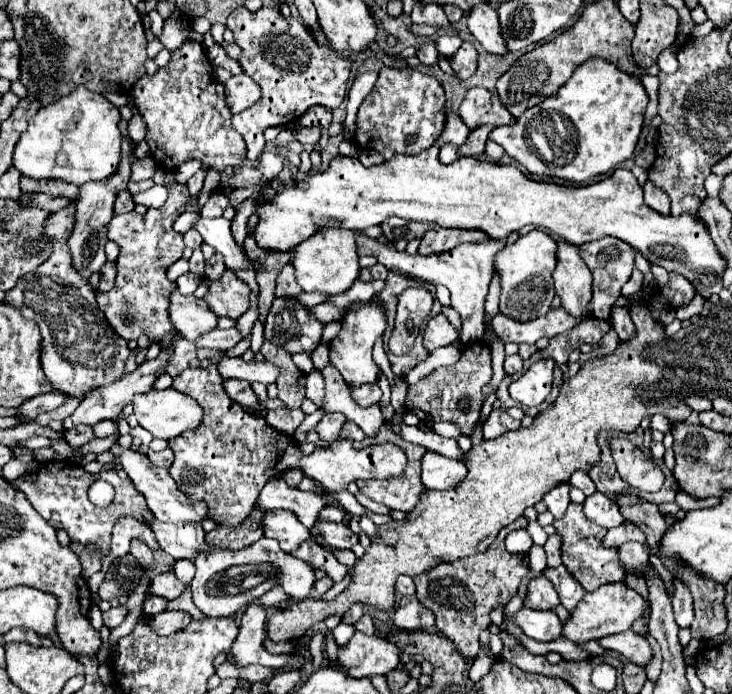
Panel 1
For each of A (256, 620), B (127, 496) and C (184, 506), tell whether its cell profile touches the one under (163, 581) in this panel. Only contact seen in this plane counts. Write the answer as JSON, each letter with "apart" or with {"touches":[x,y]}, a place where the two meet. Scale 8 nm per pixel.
{"A":"apart","B":"apart","C":"apart"}

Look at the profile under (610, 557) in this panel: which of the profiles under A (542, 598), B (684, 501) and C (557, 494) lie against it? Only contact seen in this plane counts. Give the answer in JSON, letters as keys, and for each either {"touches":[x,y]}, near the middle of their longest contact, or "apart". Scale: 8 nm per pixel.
{"A":"apart","B":"apart","C":{"touches":[563,515]}}

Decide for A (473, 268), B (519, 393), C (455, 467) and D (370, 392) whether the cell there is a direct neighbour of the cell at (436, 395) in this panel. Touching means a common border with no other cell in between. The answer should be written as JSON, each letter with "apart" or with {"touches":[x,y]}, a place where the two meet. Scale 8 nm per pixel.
{"A":{"touches":[473,342]},"B":"apart","C":"apart","D":"apart"}

